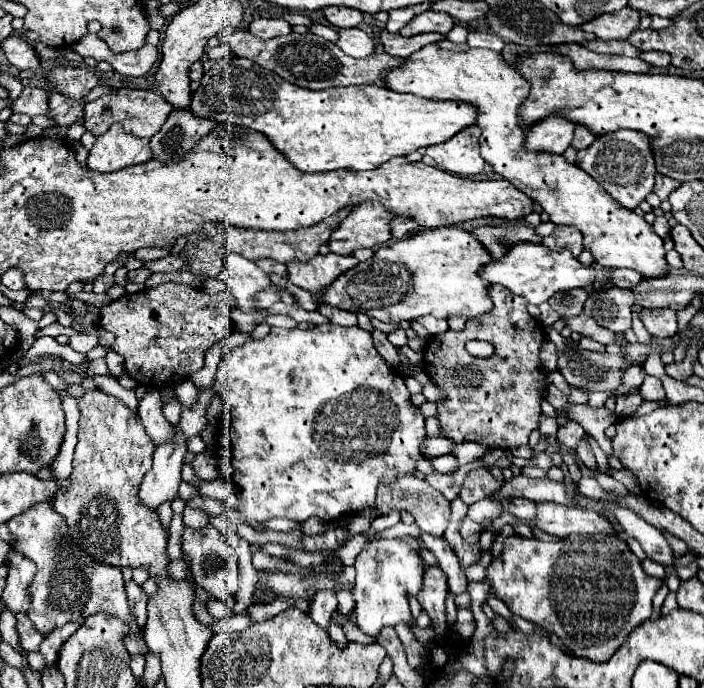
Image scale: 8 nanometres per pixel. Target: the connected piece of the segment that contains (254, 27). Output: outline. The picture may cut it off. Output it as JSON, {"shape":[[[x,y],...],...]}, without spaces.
{"shape":[[[258,18],[250,24],[250,32],[262,40],[290,34],[290,24],[284,18]]]}

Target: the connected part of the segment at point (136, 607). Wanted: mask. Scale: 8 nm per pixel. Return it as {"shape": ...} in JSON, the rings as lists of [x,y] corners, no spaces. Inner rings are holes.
{"shape":[[[130,580],[130,582],[126,584],[126,594],[128,594],[130,610],[134,612],[134,616],[136,616],[136,620],[138,620],[138,626],[144,628],[144,624],[146,624],[146,604],[148,604],[146,592],[142,590],[140,584],[136,584],[134,580]]]}

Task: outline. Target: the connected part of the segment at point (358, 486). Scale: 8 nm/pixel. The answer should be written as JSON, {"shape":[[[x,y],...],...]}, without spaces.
{"shape":[[[320,324],[320,326],[308,328],[308,330],[272,328],[264,340],[248,340],[244,346],[234,348],[222,356],[222,362],[216,372],[214,388],[220,394],[226,410],[228,410],[228,420],[230,420],[228,434],[220,439],[220,443],[223,445],[218,451],[218,453],[222,453],[218,459],[220,475],[240,488],[240,492],[244,496],[244,504],[240,506],[240,512],[244,512],[244,516],[248,520],[270,520],[270,518],[280,516],[280,518],[304,522],[310,516],[318,516],[322,520],[336,520],[336,518],[348,516],[348,514],[364,510],[366,506],[372,506],[380,484],[392,484],[392,480],[396,480],[396,476],[414,474],[416,464],[420,460],[428,460],[428,456],[424,456],[424,452],[422,452],[424,440],[426,440],[424,414],[410,402],[410,392],[406,388],[404,376],[384,362],[384,358],[378,354],[378,350],[372,344],[370,332],[362,330],[358,326],[344,328],[344,326],[336,326],[336,324]]]}

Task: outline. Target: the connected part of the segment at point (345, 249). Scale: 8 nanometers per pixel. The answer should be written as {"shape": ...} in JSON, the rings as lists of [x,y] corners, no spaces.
{"shape":[[[364,202],[354,206],[352,212],[342,220],[342,224],[328,238],[328,248],[334,254],[350,256],[358,248],[380,248],[386,246],[390,236],[388,222],[394,218],[380,204]]]}

